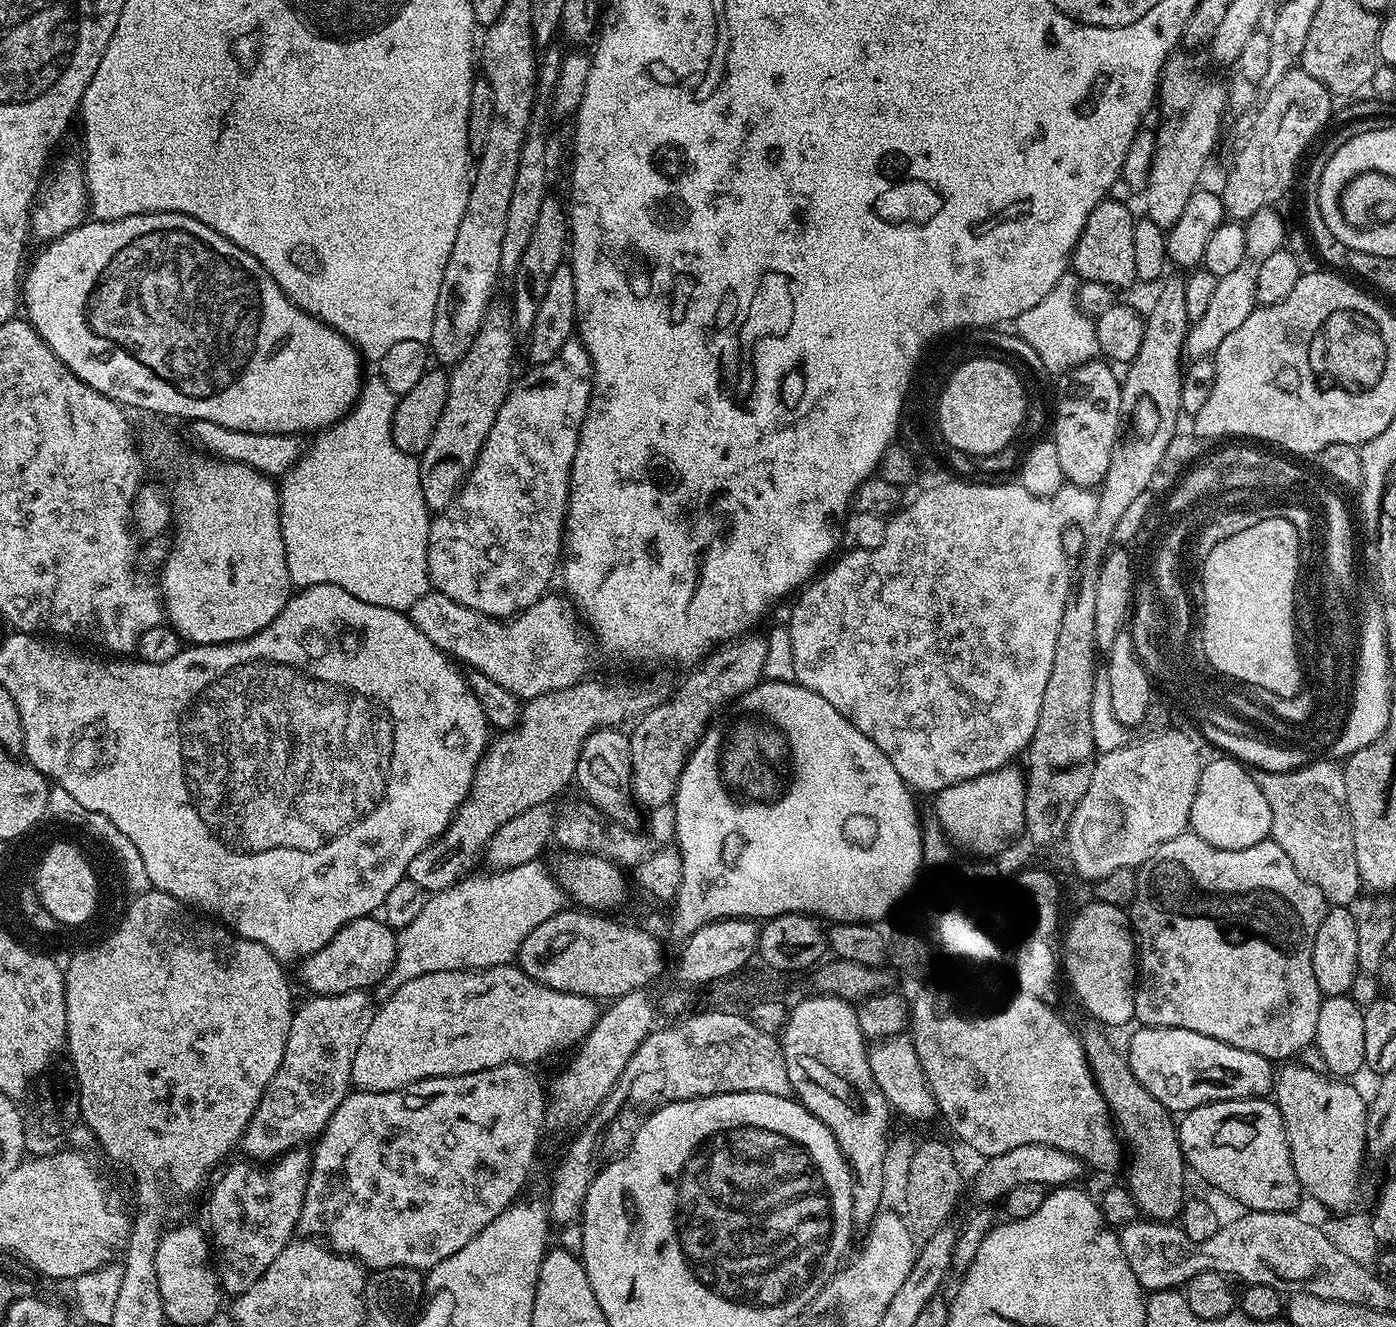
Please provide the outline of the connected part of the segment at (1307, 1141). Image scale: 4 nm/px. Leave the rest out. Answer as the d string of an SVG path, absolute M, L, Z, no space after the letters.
M1288 1062L1277 1071L1276 1083L1274 1085L1274 1103L1278 1111L1282 1114L1284 1119L1284 1129L1288 1135L1290 1142L1290 1158L1294 1162L1294 1174L1298 1174L1298 1182L1301 1189L1306 1190L1317 1200L1320 1204L1325 1204L1328 1208L1333 1208L1333 1213L1343 1214L1347 1213L1353 1207L1351 1205L1360 1196L1360 1171L1366 1165L1366 1153L1364 1151L1364 1143L1366 1142L1366 1122L1368 1121L1368 1104L1366 1103L1366 1096L1359 1092L1358 1089L1344 1078L1333 1078L1331 1075L1325 1074L1323 1071L1315 1072L1312 1068L1307 1068L1304 1064L1296 1064L1300 1062Z

